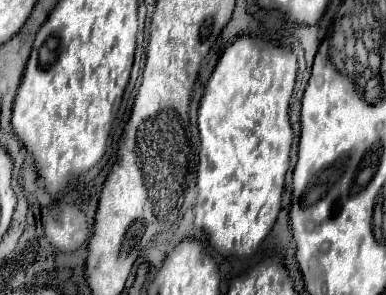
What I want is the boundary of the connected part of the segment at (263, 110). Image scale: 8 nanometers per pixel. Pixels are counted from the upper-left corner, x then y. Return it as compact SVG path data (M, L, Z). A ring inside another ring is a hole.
M239 37L229 45L209 83L199 105L199 165L197 165L197 201L195 227L199 227L211 245L223 255L251 255L269 235L281 209L285 173L289 167L289 151L293 129L289 121L289 101L295 87L297 57L289 49L271 45L257 37Z

